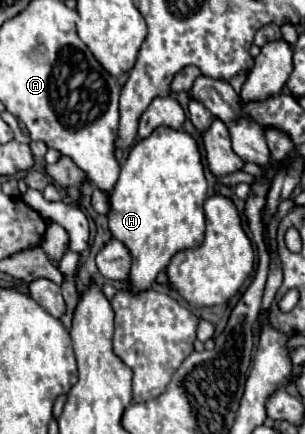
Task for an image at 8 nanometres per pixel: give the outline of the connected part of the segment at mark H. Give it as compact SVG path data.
M158 126L148 138L140 140L128 154L118 184L112 192L112 208L108 214L110 232L132 254L130 284L134 292L154 284L170 258L184 248L200 246L204 234L204 200L206 176L202 154L196 140L182 130Z

